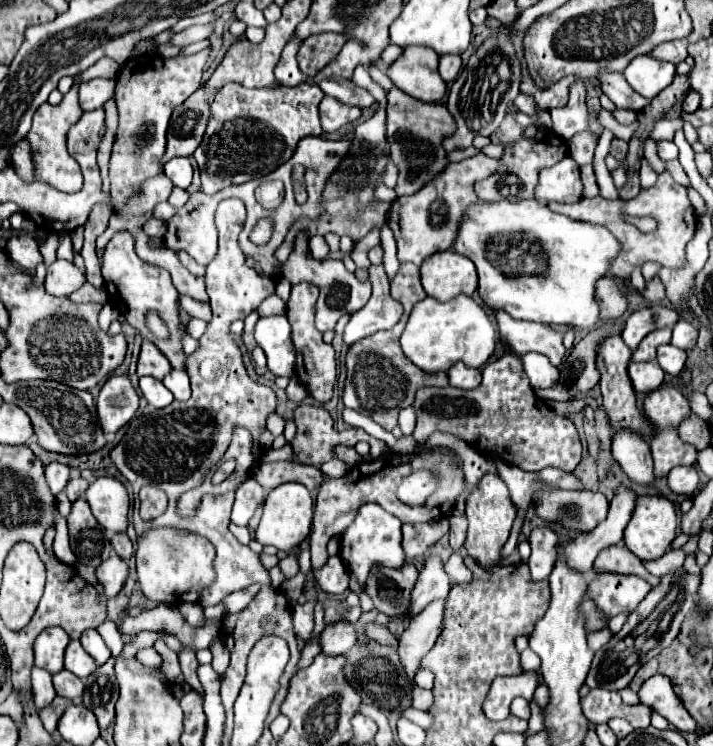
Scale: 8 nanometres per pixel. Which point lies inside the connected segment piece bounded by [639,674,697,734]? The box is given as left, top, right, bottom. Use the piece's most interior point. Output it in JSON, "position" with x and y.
{"position":[656,692]}

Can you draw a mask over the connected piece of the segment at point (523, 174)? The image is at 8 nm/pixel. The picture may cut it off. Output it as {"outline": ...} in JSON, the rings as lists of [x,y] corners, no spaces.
{"outline":[[[511,106],[511,110],[507,112],[505,120],[501,122],[501,126],[489,138],[493,144],[503,144],[505,152],[501,156],[499,170],[495,174],[491,174],[487,180],[477,182],[477,196],[481,200],[495,202],[495,200],[505,198],[505,200],[517,202],[517,200],[525,200],[525,198],[535,198],[533,190],[537,186],[539,170],[547,168],[547,166],[553,166],[553,164],[557,164],[559,160],[563,160],[567,156],[567,144],[565,144],[563,138],[555,136],[555,132],[549,130],[549,128],[537,128],[537,136],[527,138],[523,134],[525,128],[517,124],[515,114],[517,114],[517,108]]]}

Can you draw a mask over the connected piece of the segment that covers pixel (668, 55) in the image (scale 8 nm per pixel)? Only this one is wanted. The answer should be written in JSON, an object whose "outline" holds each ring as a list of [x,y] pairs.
{"outline":[[[681,40],[663,42],[663,44],[659,44],[657,48],[653,48],[651,54],[657,56],[659,60],[669,60],[669,62],[673,62],[673,64],[679,64],[679,62],[683,62],[683,60],[687,58],[687,46],[685,46],[685,42],[681,42]]]}

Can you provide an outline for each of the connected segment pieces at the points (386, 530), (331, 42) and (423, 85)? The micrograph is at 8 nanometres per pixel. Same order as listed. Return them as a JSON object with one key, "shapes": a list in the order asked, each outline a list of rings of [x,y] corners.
{"shapes":[[[[377,504],[361,506],[353,524],[343,532],[341,558],[343,558],[345,568],[353,576],[357,576],[361,586],[365,586],[367,574],[375,562],[381,562],[391,568],[399,568],[405,562],[405,552],[401,548],[401,526],[395,524],[395,518],[383,508],[379,508]]],[[[317,34],[315,42],[303,42],[297,52],[301,72],[305,76],[319,74],[327,64],[337,58],[343,44],[345,38],[341,34]]],[[[411,46],[387,68],[387,76],[409,96],[423,102],[439,102],[447,92],[447,84],[437,72],[437,60],[439,54],[435,50]]]]}

